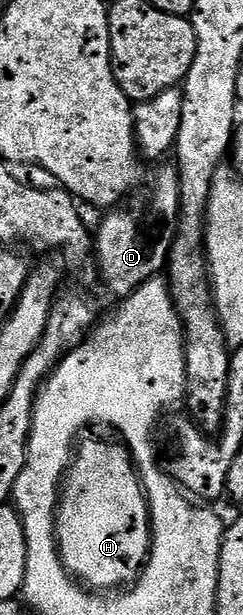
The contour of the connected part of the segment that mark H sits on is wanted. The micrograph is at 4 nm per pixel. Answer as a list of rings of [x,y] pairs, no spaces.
[[[100,438],[82,442],[75,451],[72,464],[68,467],[68,473],[64,475],[60,487],[56,507],[56,547],[60,550],[62,564],[77,583],[96,592],[112,592],[135,583],[140,577],[140,571],[144,569],[144,563],[148,561],[148,552],[152,548],[152,521],[148,515],[148,498],[144,495],[144,485],[140,483],[136,463],[133,462],[127,446],[119,441],[103,442]]]

